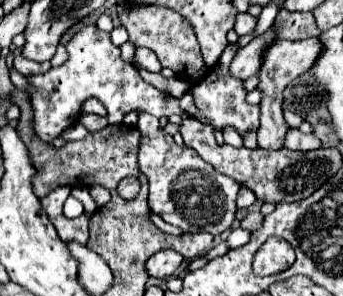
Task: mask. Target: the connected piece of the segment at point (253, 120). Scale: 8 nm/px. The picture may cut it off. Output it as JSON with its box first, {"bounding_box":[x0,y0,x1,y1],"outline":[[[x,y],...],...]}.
{"bounding_box":[179,45,259,137],"outline":[[[229,45],[223,55],[219,57],[219,61],[205,73],[203,79],[199,79],[189,93],[185,93],[179,101],[181,101],[181,109],[187,115],[193,115],[195,119],[199,119],[201,123],[207,123],[215,129],[225,129],[227,125],[233,127],[241,137],[245,137],[247,131],[257,131],[259,129],[259,105],[249,105],[245,101],[245,87],[243,81],[231,77],[229,73],[229,65],[235,57],[235,53],[239,51],[237,45]]]}

